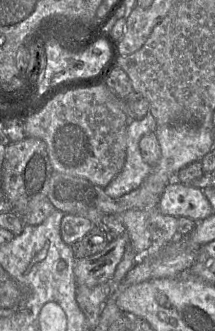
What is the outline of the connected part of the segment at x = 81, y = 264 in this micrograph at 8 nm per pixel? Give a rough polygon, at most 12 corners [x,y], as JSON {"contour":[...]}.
{"contour":[[124,234],[102,251],[78,259],[77,285],[111,282],[127,248]]}

